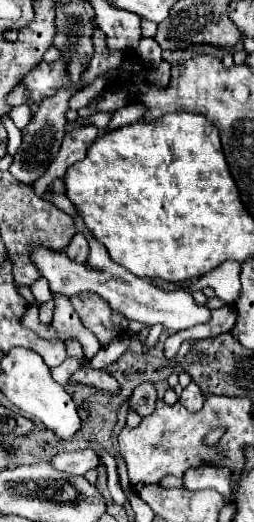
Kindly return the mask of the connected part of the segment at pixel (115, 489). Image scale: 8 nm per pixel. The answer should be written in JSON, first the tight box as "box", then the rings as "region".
{"box":[88,442,126,506],"region":[[[89,442],[88,447],[99,454],[101,460],[105,464],[107,471],[107,486],[114,502],[120,506],[124,506],[126,502],[124,491],[120,485],[119,477],[117,473],[116,462],[114,457],[107,453],[99,444],[96,442]]]}

